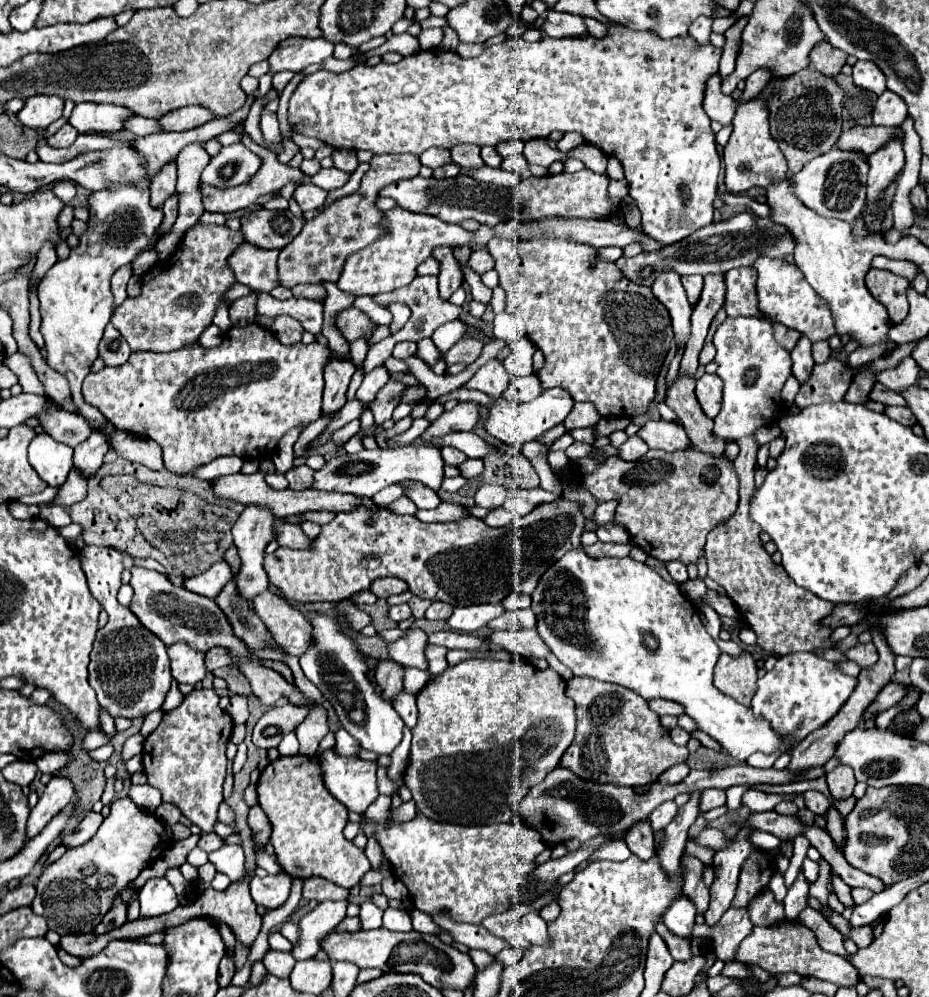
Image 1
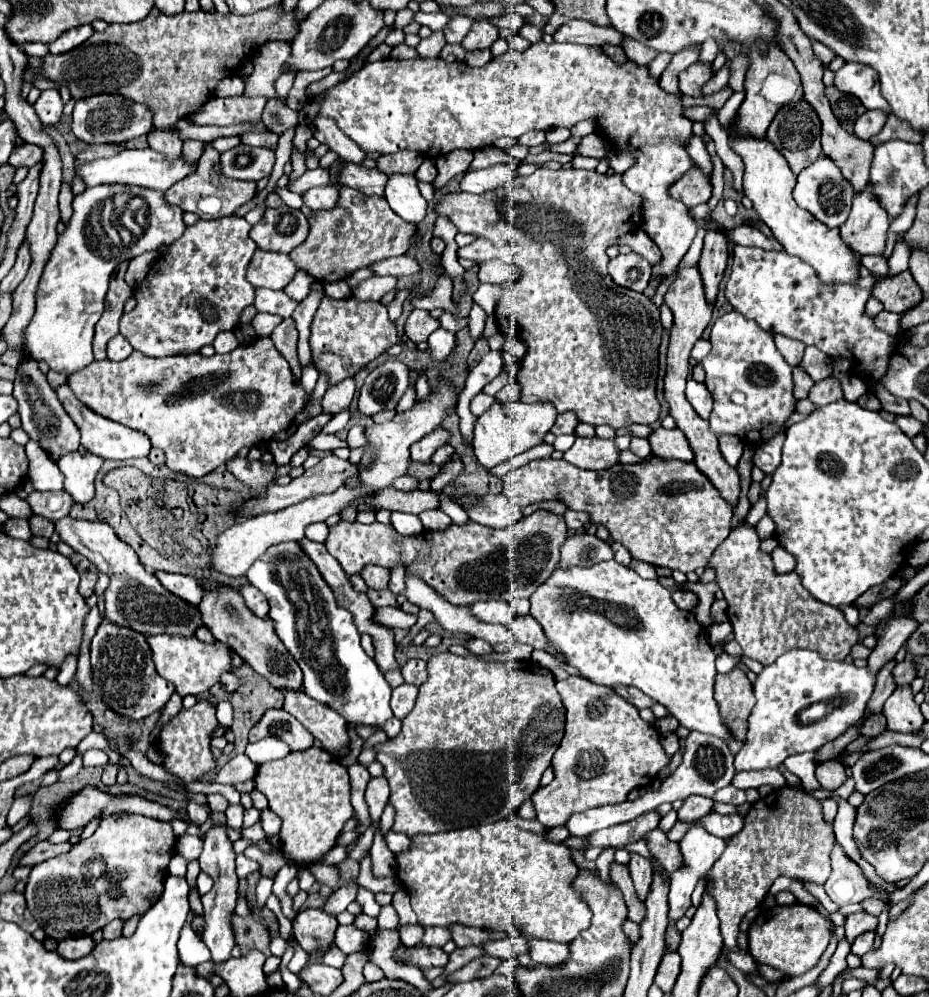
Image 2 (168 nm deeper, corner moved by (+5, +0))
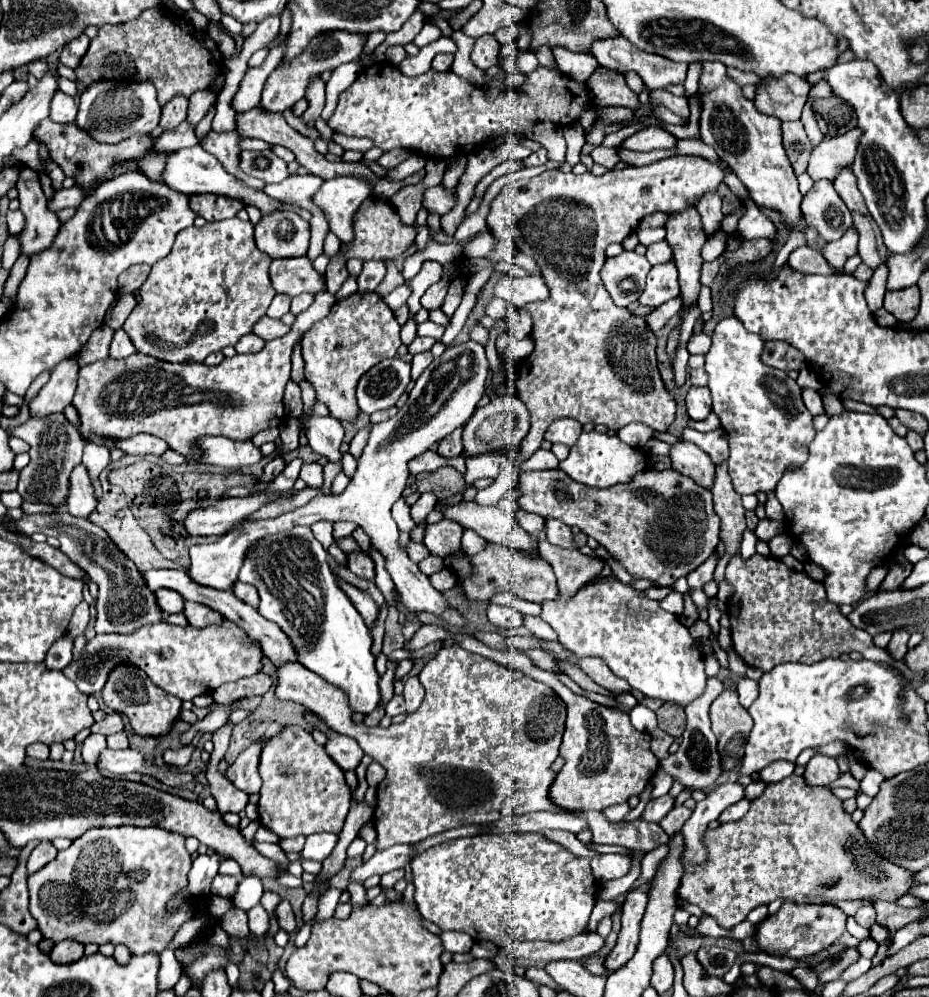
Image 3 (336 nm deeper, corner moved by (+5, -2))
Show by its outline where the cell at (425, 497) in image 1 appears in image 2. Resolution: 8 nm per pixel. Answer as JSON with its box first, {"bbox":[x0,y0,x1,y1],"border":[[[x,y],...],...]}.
{"bbox":[418,509,452,531],"border":[[[428,509],[426,513],[420,513],[418,517],[420,517],[426,531],[440,531],[452,523],[450,517],[442,509]]]}

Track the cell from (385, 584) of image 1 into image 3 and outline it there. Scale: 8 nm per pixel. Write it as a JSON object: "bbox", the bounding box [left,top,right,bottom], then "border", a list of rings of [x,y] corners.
{"bbox":[346,551,374,579],"border":[[[354,551],[354,553],[346,555],[346,567],[348,567],[352,573],[356,573],[358,577],[374,579],[374,561],[372,561],[368,555],[364,555],[364,553]]]}

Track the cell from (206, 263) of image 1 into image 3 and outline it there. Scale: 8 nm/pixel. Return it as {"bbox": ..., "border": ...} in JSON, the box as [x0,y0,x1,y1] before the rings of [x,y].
{"bbox":[122,217,276,363],"border":[[[232,217],[232,219],[224,219],[224,221],[206,223],[204,227],[188,227],[188,229],[184,229],[184,231],[178,233],[170,255],[152,265],[152,271],[150,271],[146,283],[144,283],[144,285],[140,287],[140,291],[138,291],[142,299],[140,299],[140,303],[132,309],[132,313],[130,313],[130,317],[126,319],[126,323],[124,323],[122,329],[130,335],[134,347],[136,347],[140,353],[146,353],[146,355],[158,357],[158,359],[162,359],[162,361],[170,361],[170,363],[202,363],[210,353],[222,351],[226,345],[236,345],[238,339],[240,339],[242,335],[248,335],[248,333],[252,331],[254,323],[256,323],[260,317],[266,315],[266,309],[268,309],[270,301],[272,301],[274,295],[276,295],[276,291],[274,291],[274,287],[272,287],[272,283],[270,283],[270,273],[268,273],[270,263],[272,263],[272,259],[270,259],[266,253],[258,251],[256,243],[254,243],[254,225],[252,225],[250,221],[242,221],[242,219],[238,219],[238,217]]]}

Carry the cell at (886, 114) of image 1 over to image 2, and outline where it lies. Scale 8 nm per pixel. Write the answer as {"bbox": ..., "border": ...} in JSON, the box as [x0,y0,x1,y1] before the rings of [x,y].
{"bbox":[854,111,890,141],"border":[[[866,111],[862,117],[858,117],[858,121],[854,125],[854,135],[868,141],[872,135],[880,133],[886,117],[890,117],[890,115],[882,113],[882,111]]]}

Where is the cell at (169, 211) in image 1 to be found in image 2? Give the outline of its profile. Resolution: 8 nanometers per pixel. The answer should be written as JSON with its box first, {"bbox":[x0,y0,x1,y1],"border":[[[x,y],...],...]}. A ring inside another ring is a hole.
{"bbox":[166,143,256,219],"border":[[[206,143],[204,151],[198,161],[198,169],[190,175],[190,177],[184,177],[184,181],[178,181],[174,183],[166,193],[166,203],[170,205],[176,205],[184,211],[194,211],[196,215],[200,215],[202,219],[208,219],[208,217],[224,217],[224,215],[232,215],[240,205],[248,203],[256,193],[256,181],[236,181],[236,179],[226,179],[224,175],[220,175],[220,153],[215,150],[210,143]],[[206,195],[214,195],[222,201],[222,209],[216,213],[216,215],[206,215],[198,209],[198,201]]]}

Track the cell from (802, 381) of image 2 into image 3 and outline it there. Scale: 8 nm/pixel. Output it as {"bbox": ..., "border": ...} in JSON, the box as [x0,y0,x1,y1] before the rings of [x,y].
{"bbox":[802,389,824,417],"border":[[[802,389],[802,399],[804,399],[804,405],[808,407],[808,411],[810,411],[814,417],[824,413],[822,399],[820,399],[820,395],[818,395],[814,389]]]}

